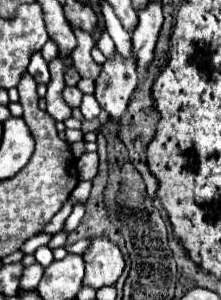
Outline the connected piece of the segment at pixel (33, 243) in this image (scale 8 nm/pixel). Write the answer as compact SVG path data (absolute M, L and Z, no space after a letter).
M41 233L35 235L28 239L20 248L20 250L25 254L34 254L37 248L43 245L47 245L51 240L52 235Z

